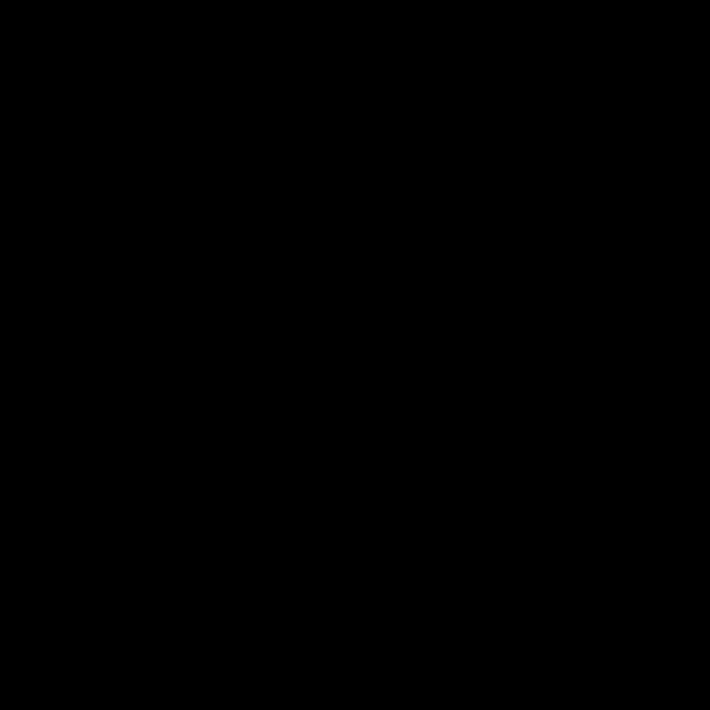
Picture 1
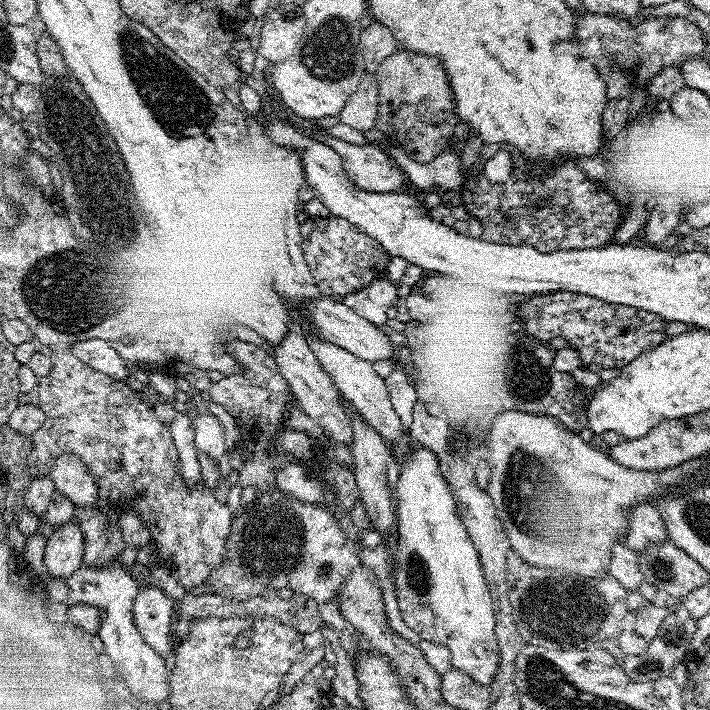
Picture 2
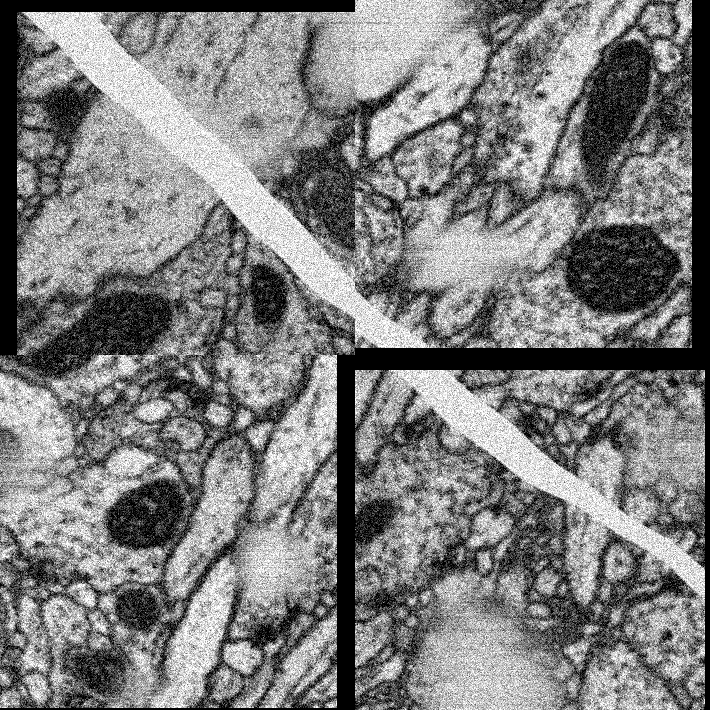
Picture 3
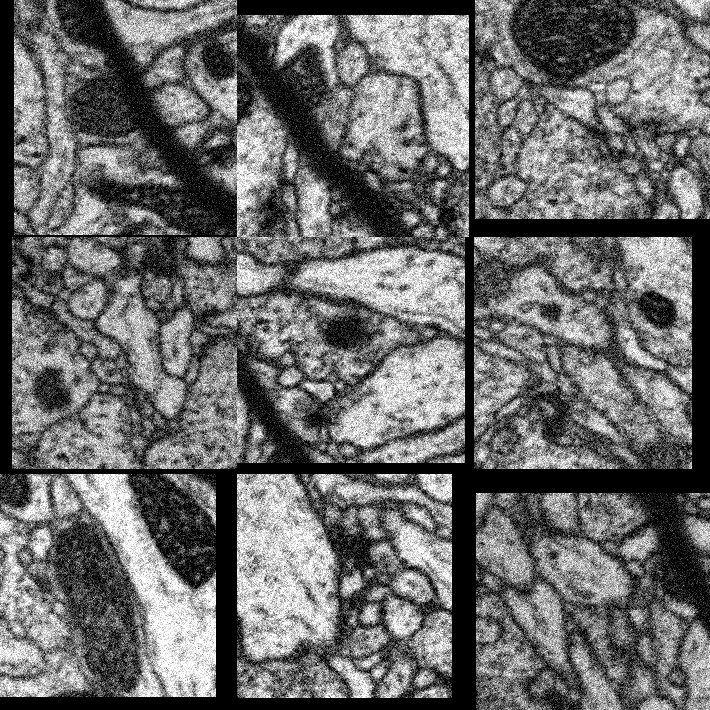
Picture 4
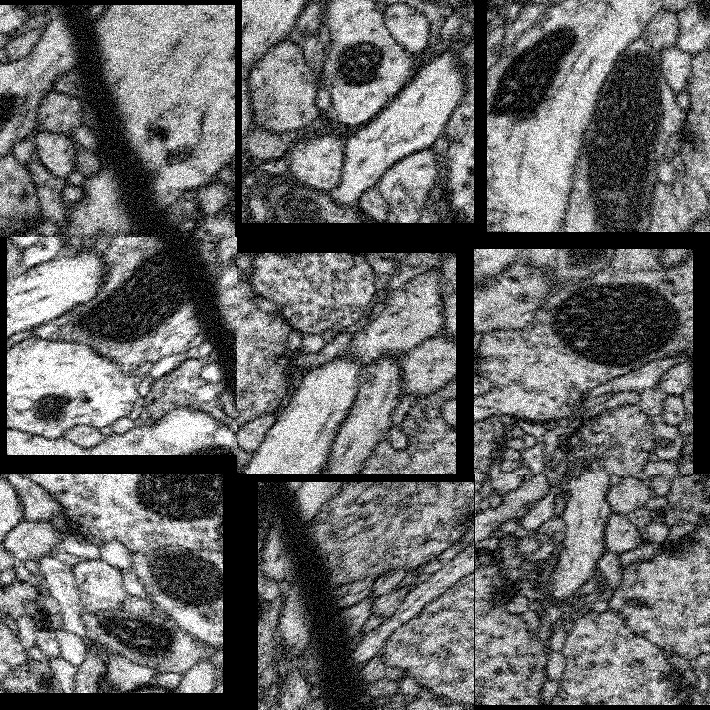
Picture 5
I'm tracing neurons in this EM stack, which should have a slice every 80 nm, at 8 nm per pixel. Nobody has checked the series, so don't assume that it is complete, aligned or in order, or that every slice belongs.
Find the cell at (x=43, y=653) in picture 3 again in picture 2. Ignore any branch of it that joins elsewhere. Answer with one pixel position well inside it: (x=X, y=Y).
(x=699, y=601)

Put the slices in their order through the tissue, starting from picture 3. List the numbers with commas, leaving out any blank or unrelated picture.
3, 5, 4, 2

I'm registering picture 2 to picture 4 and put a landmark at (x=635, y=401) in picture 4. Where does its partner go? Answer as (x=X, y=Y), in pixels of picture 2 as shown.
(x=389, y=680)

